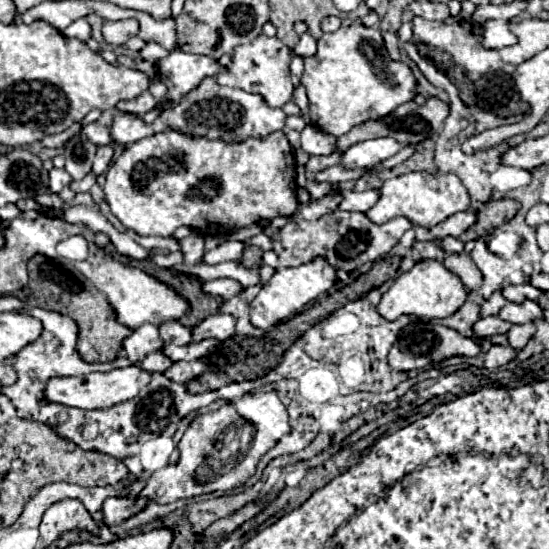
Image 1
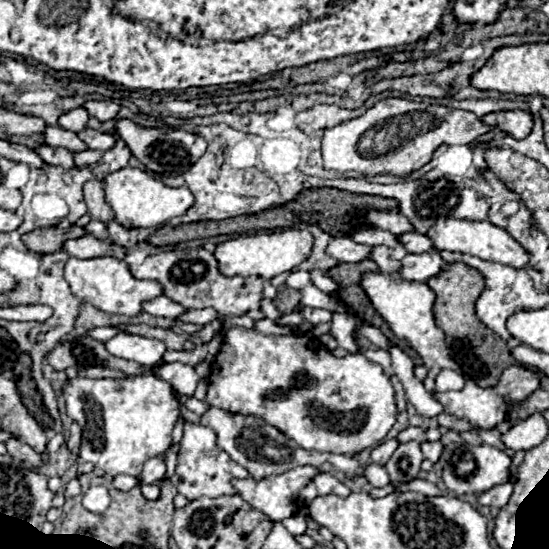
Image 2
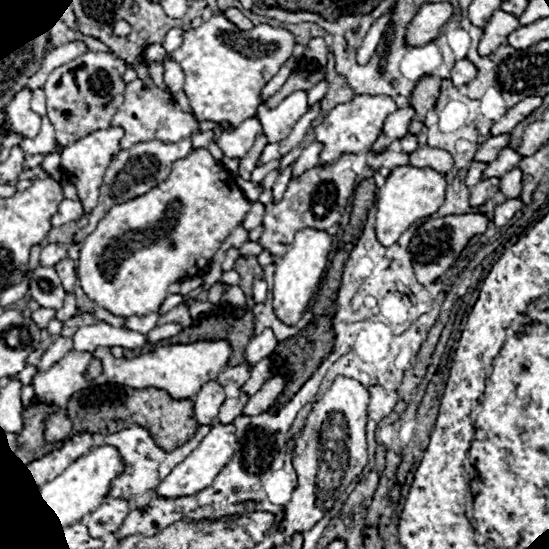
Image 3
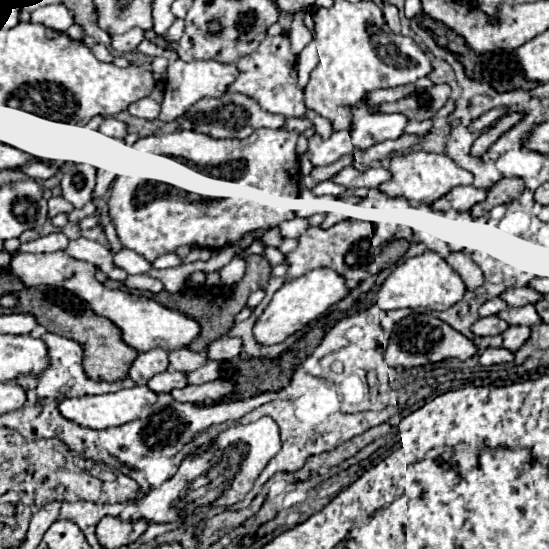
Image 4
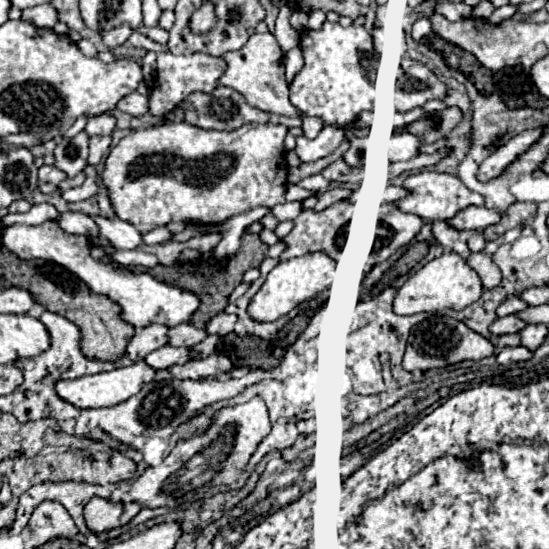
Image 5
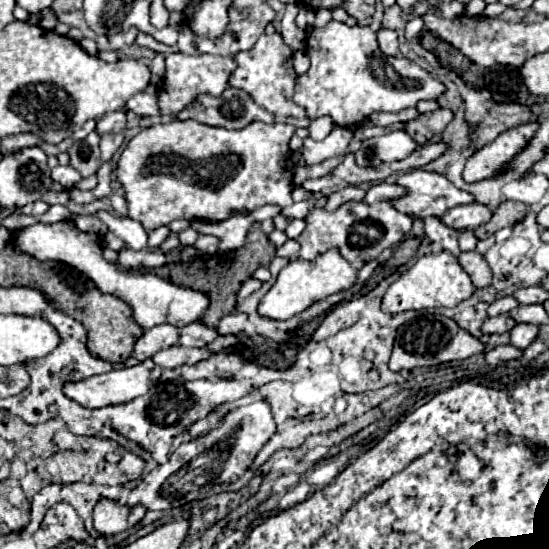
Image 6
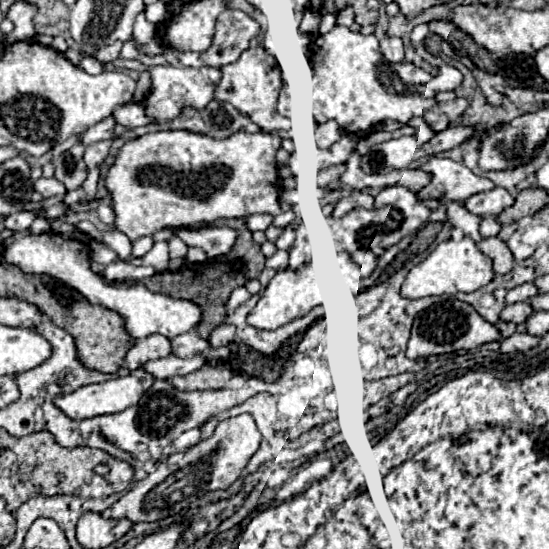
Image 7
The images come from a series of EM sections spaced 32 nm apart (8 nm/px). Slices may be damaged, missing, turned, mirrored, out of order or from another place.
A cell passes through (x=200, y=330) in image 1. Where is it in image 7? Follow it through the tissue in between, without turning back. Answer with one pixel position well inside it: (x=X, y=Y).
(x=223, y=335)

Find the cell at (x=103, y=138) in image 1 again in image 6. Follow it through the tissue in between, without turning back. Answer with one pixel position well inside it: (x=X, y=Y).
(x=116, y=121)

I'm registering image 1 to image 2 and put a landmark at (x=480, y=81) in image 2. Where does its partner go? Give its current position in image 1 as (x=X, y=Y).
(x=165, y=535)

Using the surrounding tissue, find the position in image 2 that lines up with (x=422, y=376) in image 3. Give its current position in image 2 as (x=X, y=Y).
(x=285, y=96)

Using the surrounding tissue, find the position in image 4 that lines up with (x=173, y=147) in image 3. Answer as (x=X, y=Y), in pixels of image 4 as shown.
(x=269, y=116)

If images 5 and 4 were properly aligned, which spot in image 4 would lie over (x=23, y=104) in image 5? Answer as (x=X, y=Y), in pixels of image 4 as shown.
(x=37, y=103)

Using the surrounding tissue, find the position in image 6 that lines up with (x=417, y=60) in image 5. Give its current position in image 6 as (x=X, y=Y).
(x=408, y=59)

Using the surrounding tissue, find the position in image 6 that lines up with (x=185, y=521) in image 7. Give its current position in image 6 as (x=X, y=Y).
(x=196, y=510)

